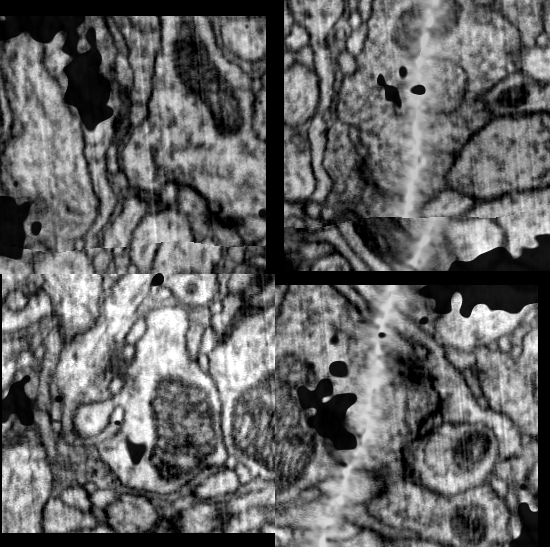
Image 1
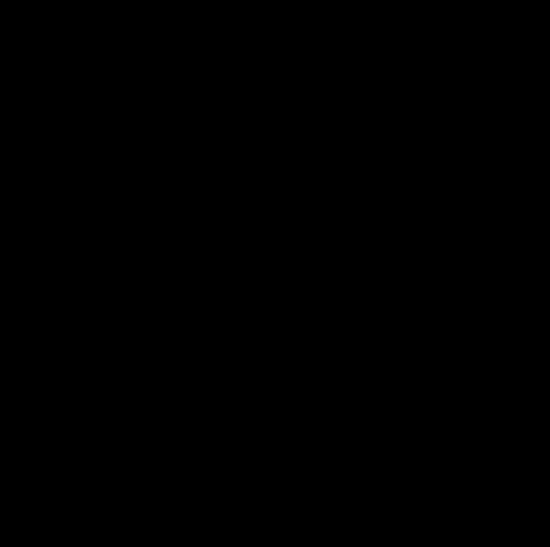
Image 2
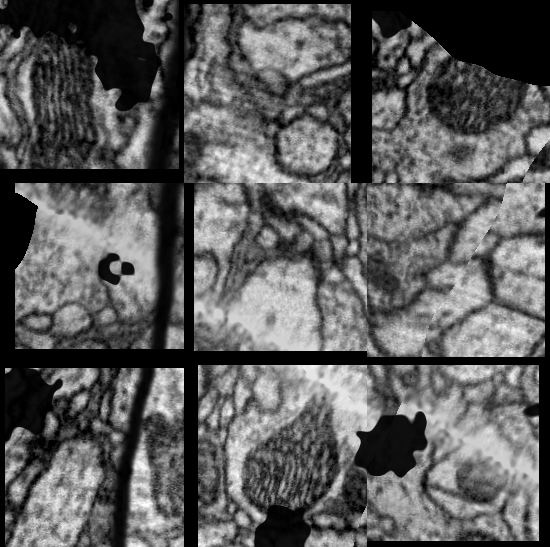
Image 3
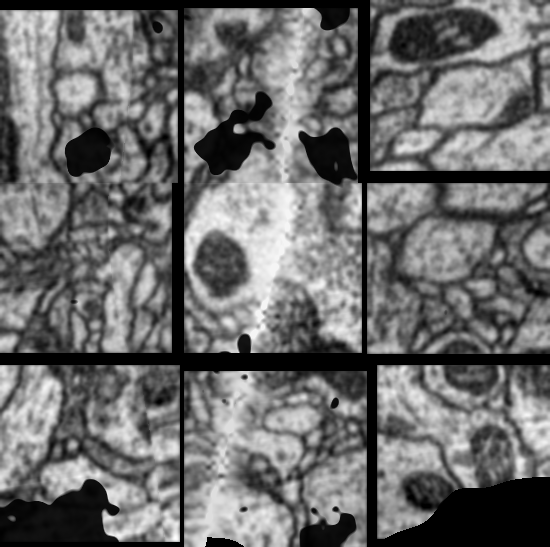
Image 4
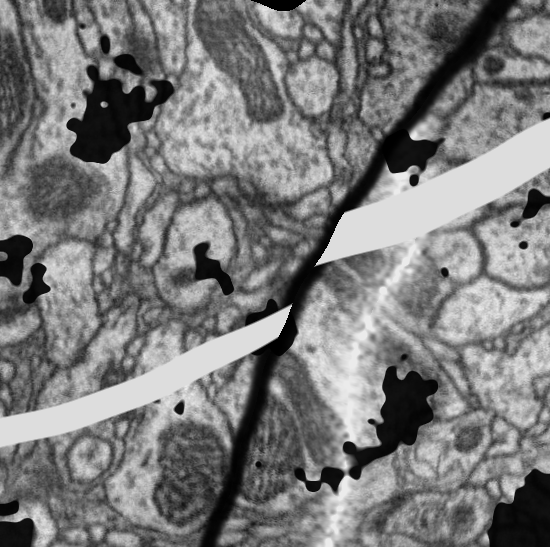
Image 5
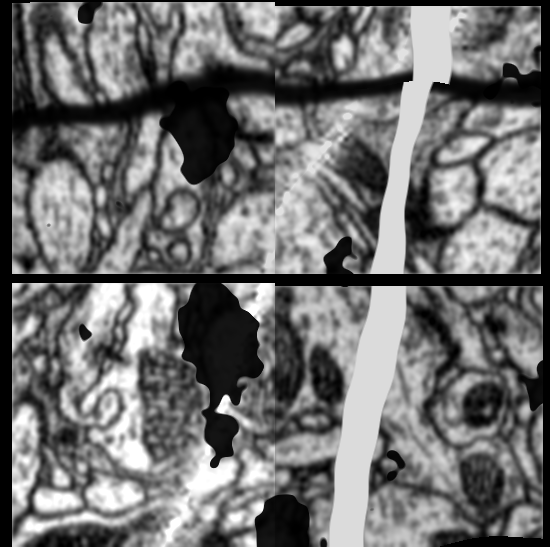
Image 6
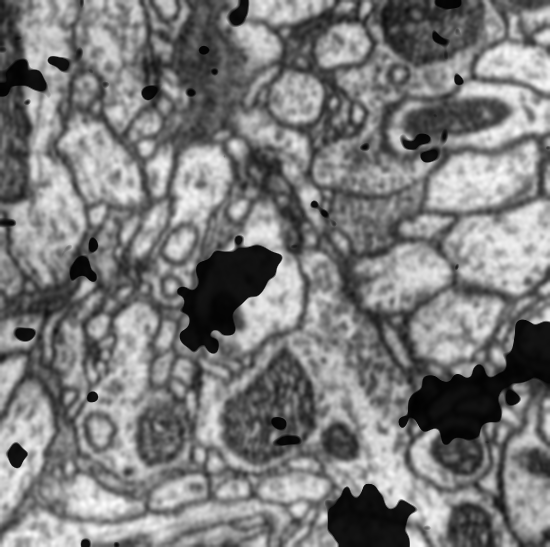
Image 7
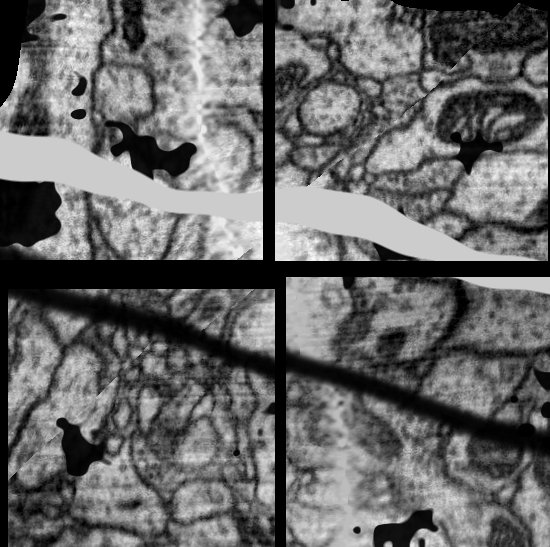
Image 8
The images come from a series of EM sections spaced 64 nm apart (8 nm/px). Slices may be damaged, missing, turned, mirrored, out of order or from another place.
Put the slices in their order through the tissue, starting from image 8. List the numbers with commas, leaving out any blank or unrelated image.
8, 4, 7, 3, 6, 1, 5

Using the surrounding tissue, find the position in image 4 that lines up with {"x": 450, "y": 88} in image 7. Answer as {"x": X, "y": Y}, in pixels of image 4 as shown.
{"x": 450, "y": 2}

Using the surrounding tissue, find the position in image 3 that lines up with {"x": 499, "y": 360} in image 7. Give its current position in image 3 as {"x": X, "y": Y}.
{"x": 516, "y": 388}

